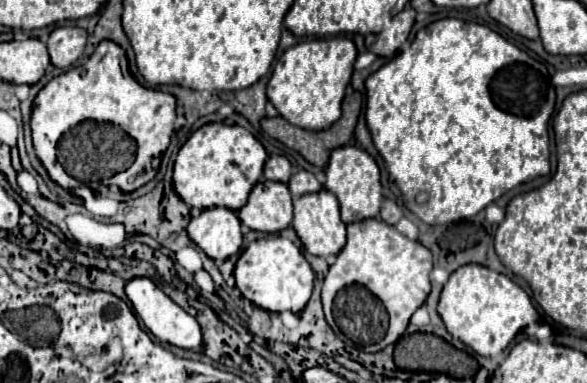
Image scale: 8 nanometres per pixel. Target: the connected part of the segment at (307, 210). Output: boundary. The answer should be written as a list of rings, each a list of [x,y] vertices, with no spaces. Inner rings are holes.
[[[326,189],[318,191],[318,193],[302,195],[302,197],[296,199],[292,227],[296,229],[304,249],[308,253],[312,253],[312,255],[318,255],[318,257],[338,255],[342,251],[342,247],[346,245],[346,225],[342,223],[340,217],[338,199],[330,191],[326,191]]]

